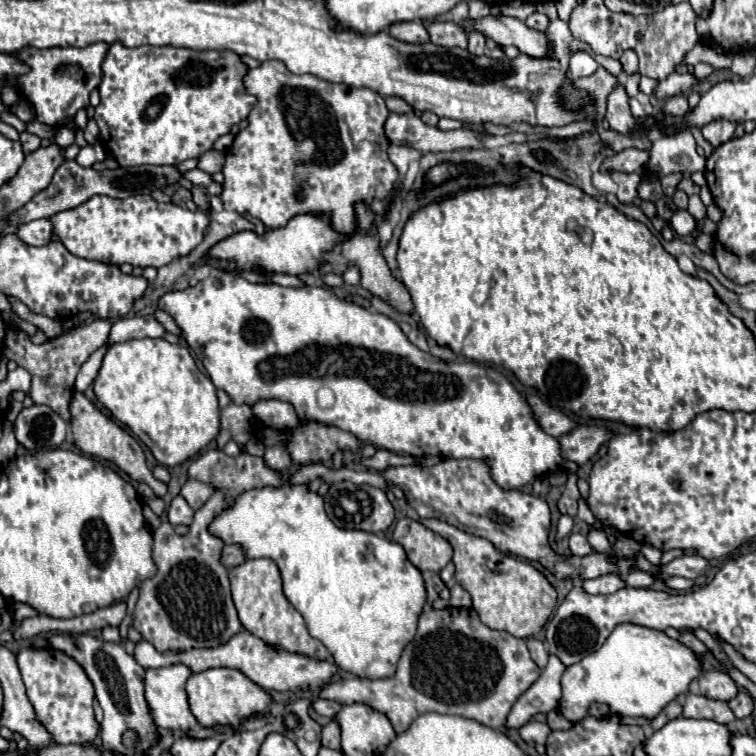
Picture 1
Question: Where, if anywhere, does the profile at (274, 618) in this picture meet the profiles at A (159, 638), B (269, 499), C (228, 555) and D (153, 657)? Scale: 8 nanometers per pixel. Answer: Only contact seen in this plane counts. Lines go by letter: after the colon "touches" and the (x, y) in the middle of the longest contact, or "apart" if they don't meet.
A: touches (232, 599)
B: touches (293, 605)
C: touches (237, 565)
D: touches (283, 648)

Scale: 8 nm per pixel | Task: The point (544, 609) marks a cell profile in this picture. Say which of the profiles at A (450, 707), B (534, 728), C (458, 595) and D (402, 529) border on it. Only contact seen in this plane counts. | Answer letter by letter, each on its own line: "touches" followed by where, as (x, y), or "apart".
A: touches (494, 628)
B: apart
C: touches (465, 590)
D: touches (440, 535)

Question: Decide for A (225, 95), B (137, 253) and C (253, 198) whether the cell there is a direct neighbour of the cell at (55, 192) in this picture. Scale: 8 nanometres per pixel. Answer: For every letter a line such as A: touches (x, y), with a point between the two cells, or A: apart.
A: touches (148, 164)
B: touches (99, 195)
C: apart

